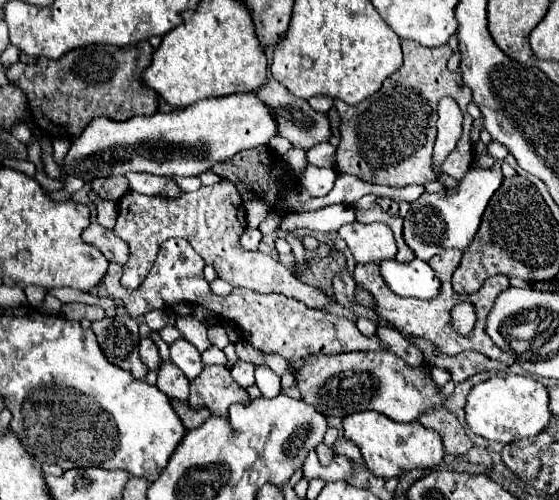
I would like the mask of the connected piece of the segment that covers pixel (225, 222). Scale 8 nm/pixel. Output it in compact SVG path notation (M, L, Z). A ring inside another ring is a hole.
M221 180L213 186L201 186L197 192L189 192L173 200L129 192L119 200L117 206L119 216L113 232L123 242L127 242L131 250L127 264L123 266L121 280L121 284L129 290L135 290L145 280L165 240L183 238L193 246L195 252L199 252L205 264L217 270L219 278L227 280L235 288L249 288L259 294L285 294L305 303L309 308L321 308L325 304L331 304L331 300L327 300L321 290L297 280L279 260L261 252L247 252L239 246L239 236L247 226L245 206L237 188L229 180ZM233 202L237 202L237 208L233 206Z

